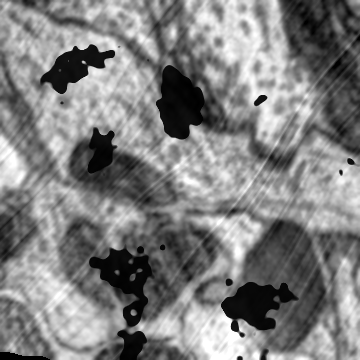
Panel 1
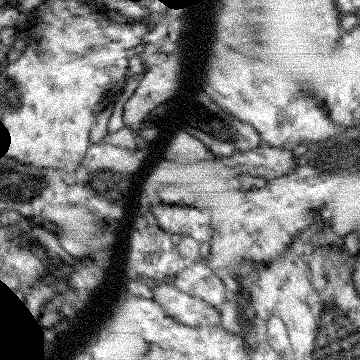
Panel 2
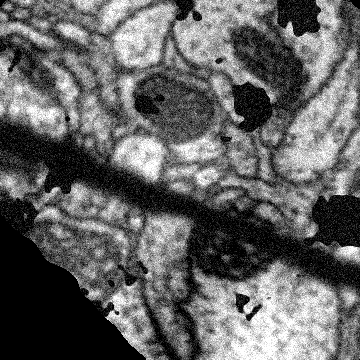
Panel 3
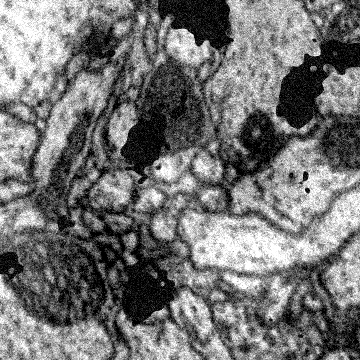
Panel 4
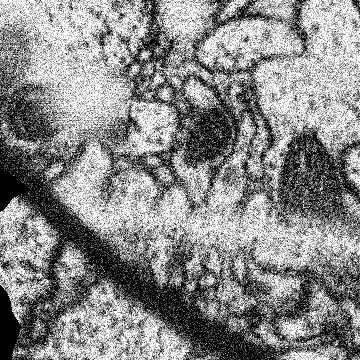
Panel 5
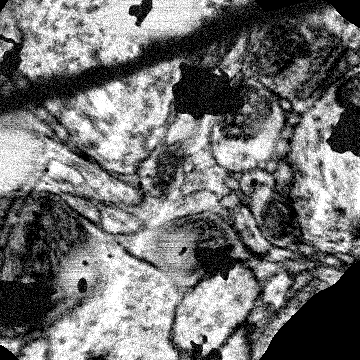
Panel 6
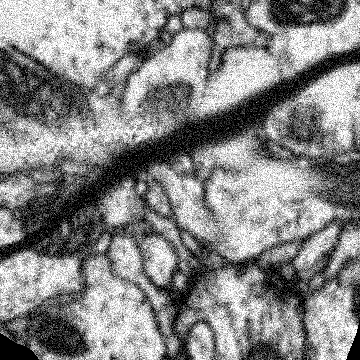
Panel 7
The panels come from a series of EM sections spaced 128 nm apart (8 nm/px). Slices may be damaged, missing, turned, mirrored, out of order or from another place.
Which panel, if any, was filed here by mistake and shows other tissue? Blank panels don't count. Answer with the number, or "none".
1

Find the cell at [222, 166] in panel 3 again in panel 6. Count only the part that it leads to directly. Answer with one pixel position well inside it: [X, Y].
[181, 127]

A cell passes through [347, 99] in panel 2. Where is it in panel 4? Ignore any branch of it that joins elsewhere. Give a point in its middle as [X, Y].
[350, 91]

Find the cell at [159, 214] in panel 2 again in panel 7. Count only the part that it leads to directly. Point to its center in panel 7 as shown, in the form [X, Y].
[185, 198]

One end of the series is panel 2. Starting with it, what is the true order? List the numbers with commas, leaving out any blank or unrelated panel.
2, 7, 4, 3, 5, 6

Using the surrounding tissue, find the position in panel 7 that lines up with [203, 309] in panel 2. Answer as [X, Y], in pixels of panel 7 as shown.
[139, 265]

